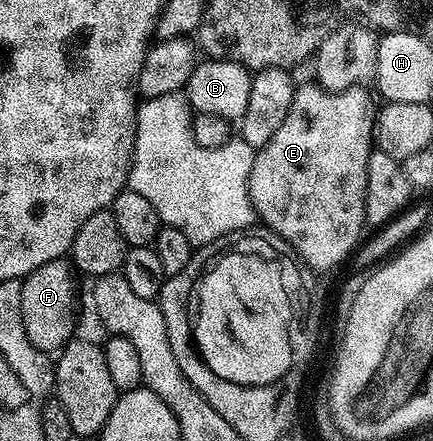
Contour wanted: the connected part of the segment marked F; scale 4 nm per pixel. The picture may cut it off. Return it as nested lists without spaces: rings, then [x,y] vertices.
[[[64,260],[50,261],[25,277],[21,289],[22,326],[33,347],[45,354],[62,349],[72,338],[75,315],[75,285],[72,270]]]

